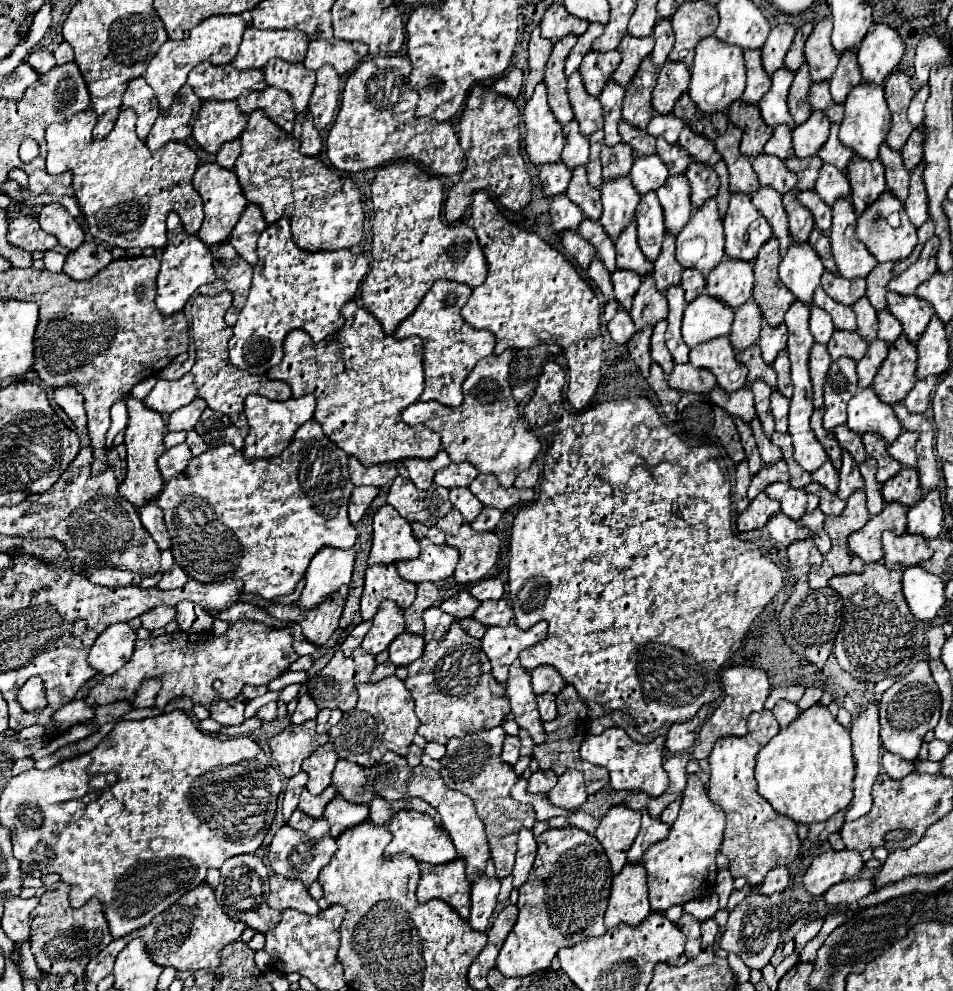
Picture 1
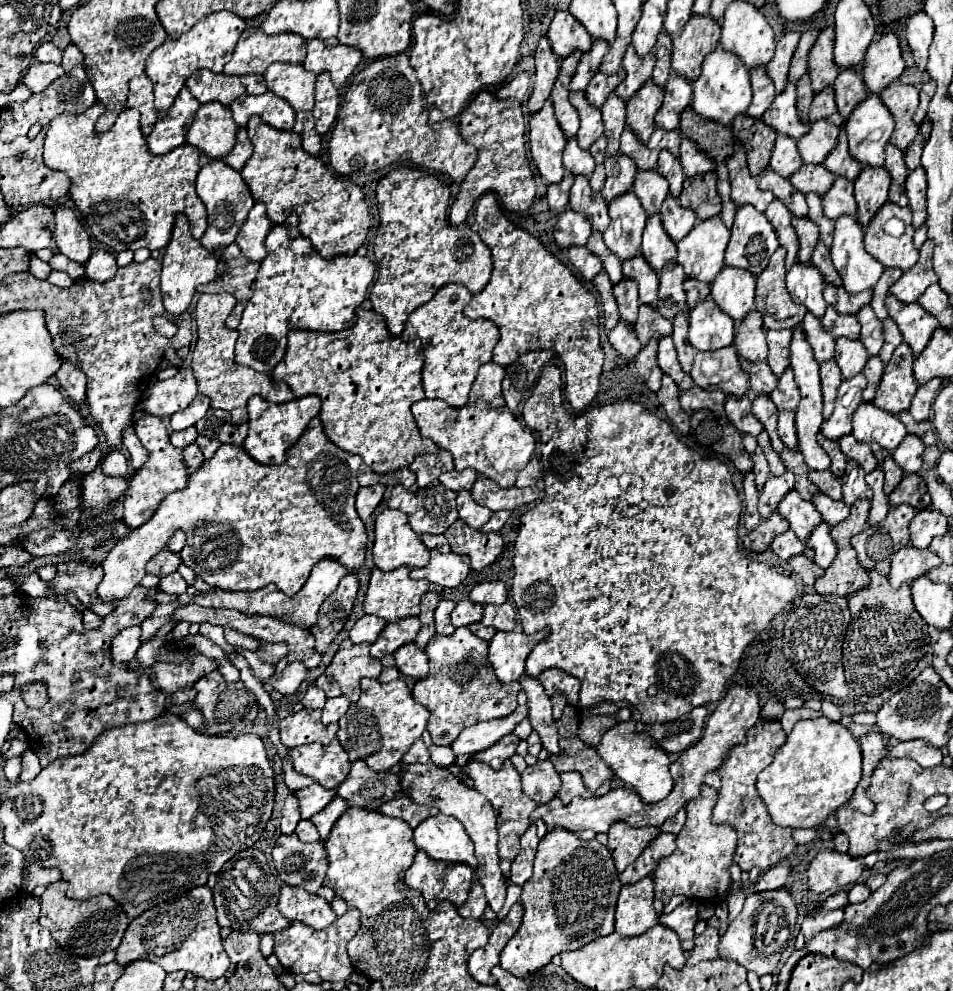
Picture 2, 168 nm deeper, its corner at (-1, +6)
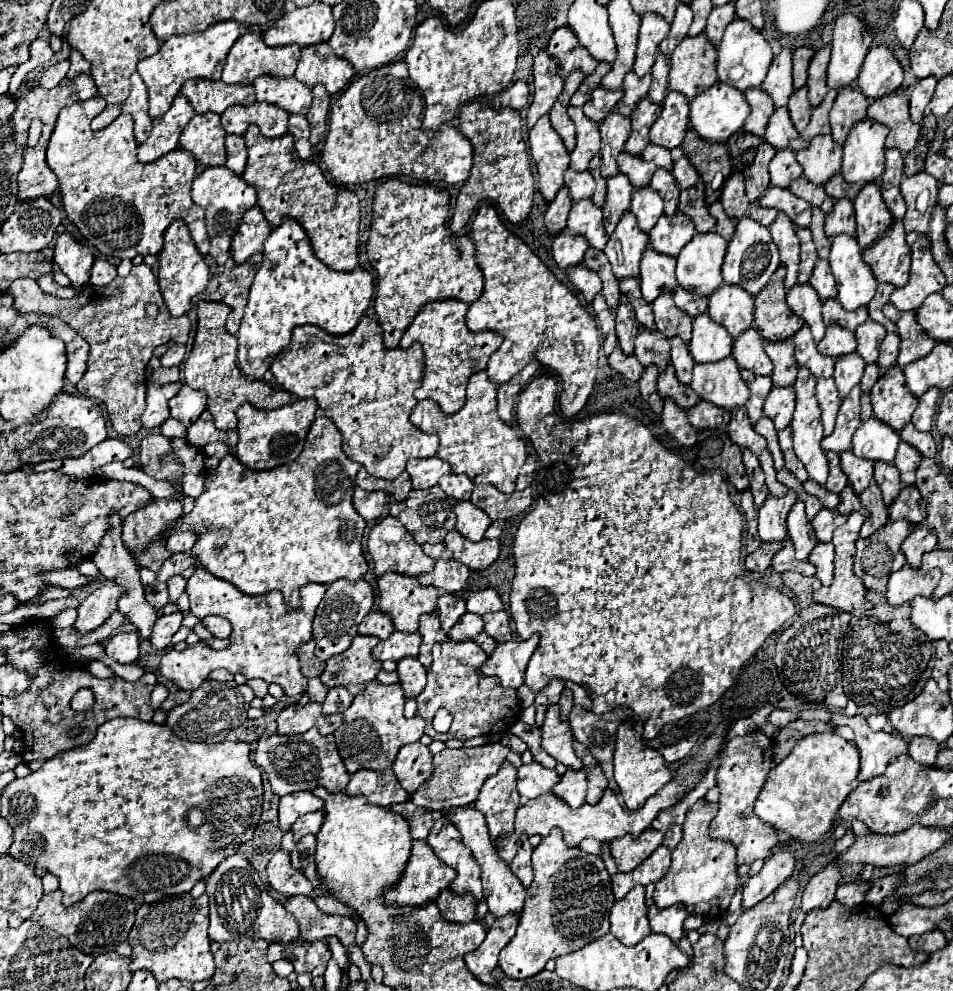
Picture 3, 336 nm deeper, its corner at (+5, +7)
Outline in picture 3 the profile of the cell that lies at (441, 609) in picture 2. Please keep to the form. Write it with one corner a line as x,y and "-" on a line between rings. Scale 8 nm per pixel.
446,593
438,599
438,617
442,623
442,631
450,631
452,625
466,613
466,599
456,597
452,593

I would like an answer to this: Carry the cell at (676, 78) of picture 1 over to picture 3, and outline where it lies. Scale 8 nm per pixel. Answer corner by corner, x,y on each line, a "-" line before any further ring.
670,91
662,103
662,113
650,131
650,143
666,149
682,145
688,123
688,99
682,93

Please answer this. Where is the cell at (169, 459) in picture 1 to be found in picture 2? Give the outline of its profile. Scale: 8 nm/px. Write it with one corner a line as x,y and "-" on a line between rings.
190,444
190,446
182,448
182,458
184,458
184,464
190,466
190,468
198,468
204,460
204,456
202,456
202,452
196,444

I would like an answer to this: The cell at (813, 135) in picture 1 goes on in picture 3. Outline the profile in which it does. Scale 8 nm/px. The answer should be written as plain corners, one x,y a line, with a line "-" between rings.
818,135
808,149
796,153
796,159
804,169
804,177
814,185
824,187
826,181
842,169
842,147
834,143
830,135

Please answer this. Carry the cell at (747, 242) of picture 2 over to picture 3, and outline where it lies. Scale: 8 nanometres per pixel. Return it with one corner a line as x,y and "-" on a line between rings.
750,217
740,219
736,225
736,233
734,233
732,241
728,243
726,259
722,265
724,283
738,285
738,287
746,289
750,295
758,295
766,287
766,281
770,281
770,277
778,269
778,265
780,265
778,247
774,245
770,231
766,227
762,227
760,223
752,221

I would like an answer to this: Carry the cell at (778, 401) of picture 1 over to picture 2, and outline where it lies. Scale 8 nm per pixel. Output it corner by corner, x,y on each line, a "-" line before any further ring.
782,410
780,416
778,416
778,434
780,434
780,440
790,446
790,448
796,448
798,442
796,442
796,428
794,428
794,412
790,410

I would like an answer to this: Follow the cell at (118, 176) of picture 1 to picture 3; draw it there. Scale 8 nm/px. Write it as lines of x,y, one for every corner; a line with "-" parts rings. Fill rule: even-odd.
98,97
64,107
46,151
48,167
56,173
60,183
66,215
88,245
112,259
158,255
166,227
172,221
182,219
188,225
198,251
208,255
210,239
206,235
204,209
190,197
192,181
196,177
196,161
192,153
174,149
154,163
138,163
132,117
120,115
106,129
92,131
90,121
96,115
-
94,103
96,107
92,107

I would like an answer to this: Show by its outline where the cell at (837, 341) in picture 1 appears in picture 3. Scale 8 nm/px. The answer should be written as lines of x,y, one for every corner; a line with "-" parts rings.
850,353
850,355
846,355
846,357
836,359
834,381
836,381
836,387
838,387
842,399
850,393
850,389
852,389
854,385
860,383
862,373
864,373
864,367
866,367
866,363
864,363
862,357
858,357
856,353

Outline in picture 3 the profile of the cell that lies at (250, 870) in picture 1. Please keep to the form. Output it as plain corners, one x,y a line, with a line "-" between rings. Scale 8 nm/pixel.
240,855
224,859
214,869
214,873
206,879
206,895
210,897
208,935
216,943
242,937
260,937
268,943
290,943
300,937
298,921
294,919
294,915
290,915
284,905
280,905
280,901
270,895
258,871

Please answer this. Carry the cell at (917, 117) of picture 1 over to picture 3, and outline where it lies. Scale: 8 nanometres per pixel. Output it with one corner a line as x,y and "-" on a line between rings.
926,77
926,79
918,81
918,85
912,89
912,93
910,93
910,117
914,123
922,121
922,117
924,117
922,111
930,103
934,87
936,87
936,77

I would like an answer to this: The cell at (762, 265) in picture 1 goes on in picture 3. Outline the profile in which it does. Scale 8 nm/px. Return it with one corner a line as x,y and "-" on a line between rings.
778,267
778,273
772,275
770,283
762,293
754,297
756,313
754,327
766,341
784,341
794,337
798,329
804,325
798,315
794,315
786,305
786,289
784,289
786,269

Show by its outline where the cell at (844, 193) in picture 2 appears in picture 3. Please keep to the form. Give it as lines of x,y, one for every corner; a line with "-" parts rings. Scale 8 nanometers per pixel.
838,199
834,211
826,217
826,235
836,237
840,233
856,235
856,221
854,221
854,205
848,199

